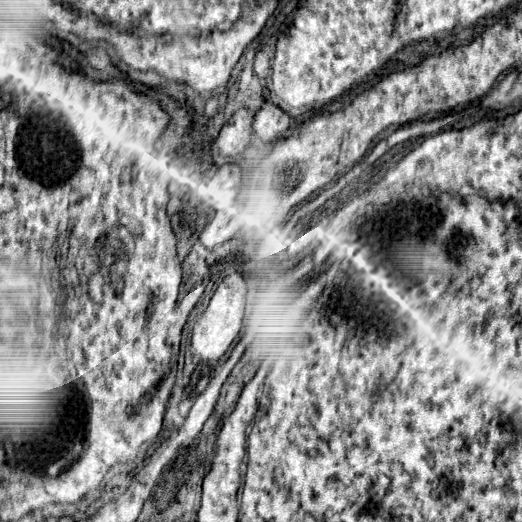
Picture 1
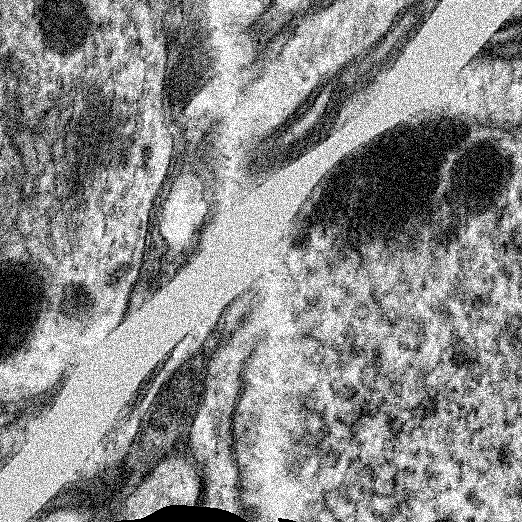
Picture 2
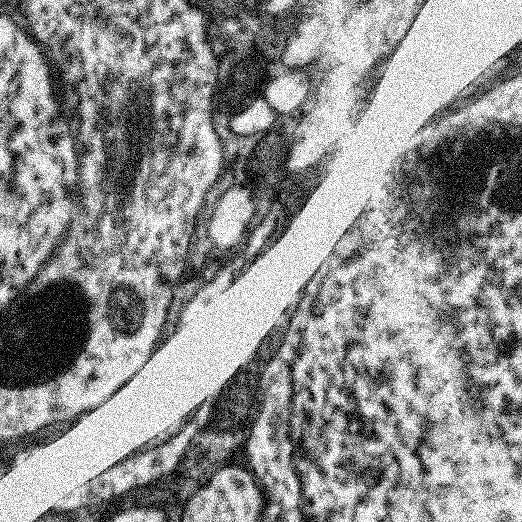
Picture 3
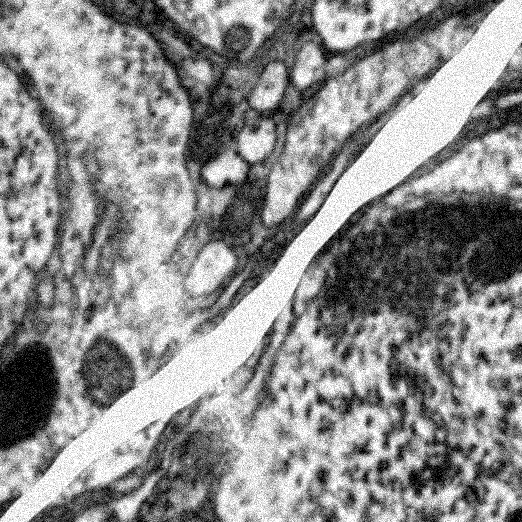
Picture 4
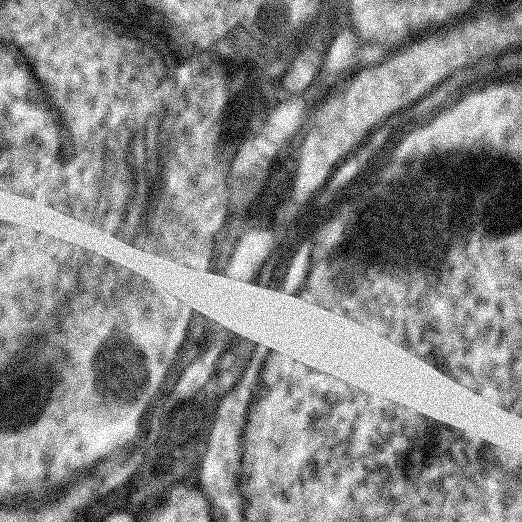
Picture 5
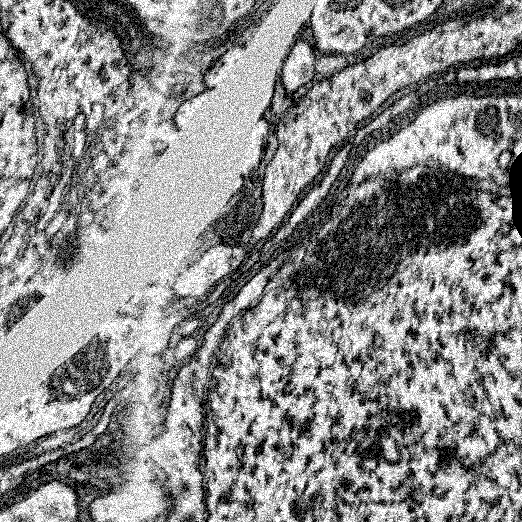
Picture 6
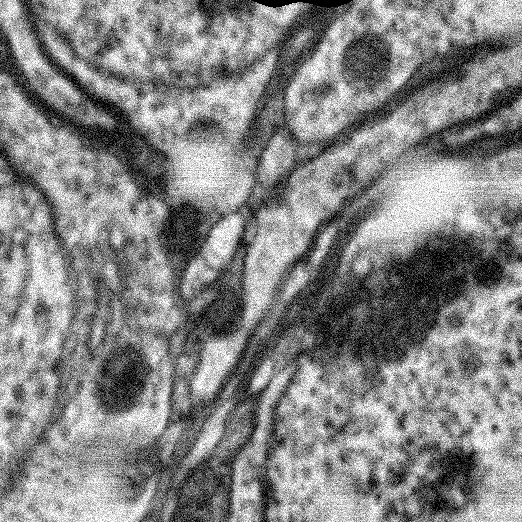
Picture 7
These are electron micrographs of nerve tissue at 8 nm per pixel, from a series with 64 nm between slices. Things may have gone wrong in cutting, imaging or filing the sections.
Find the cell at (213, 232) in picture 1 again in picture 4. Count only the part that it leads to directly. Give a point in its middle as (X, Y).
(228, 169)

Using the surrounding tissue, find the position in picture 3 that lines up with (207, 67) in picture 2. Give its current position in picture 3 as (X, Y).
(263, 78)

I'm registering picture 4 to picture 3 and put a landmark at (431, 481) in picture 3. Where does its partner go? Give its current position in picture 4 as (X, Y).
(385, 514)

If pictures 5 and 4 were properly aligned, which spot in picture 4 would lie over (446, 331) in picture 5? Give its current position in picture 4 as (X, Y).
(434, 380)

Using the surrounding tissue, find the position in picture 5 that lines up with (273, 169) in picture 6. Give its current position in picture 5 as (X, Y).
(303, 148)

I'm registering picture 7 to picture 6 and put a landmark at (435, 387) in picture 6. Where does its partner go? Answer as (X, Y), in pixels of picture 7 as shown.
(496, 429)

